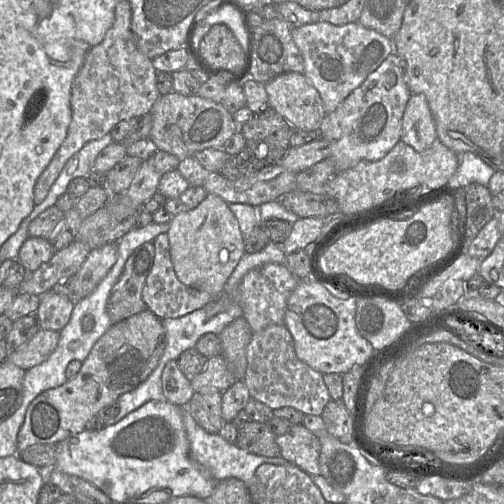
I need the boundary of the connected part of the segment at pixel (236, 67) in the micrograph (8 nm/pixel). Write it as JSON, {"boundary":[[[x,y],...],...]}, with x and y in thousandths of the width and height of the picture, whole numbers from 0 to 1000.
{"boundary":[[[425,52],[397,81],[395,99],[405,125],[419,137],[470,147],[482,139],[480,93],[450,52]]]}

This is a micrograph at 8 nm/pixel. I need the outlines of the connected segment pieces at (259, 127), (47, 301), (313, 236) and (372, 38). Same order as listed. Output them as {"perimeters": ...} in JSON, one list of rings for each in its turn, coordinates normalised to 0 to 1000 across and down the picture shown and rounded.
{"perimeters":[[[[546,218],[502,226],[474,260],[488,278],[502,337],[518,337],[552,323],[575,290],[579,250]]],[[[95,577],[79,587],[71,627],[79,653],[119,659],[137,639],[147,601],[131,587]]],[[[627,431],[593,433],[579,446],[579,458],[562,484],[552,484],[567,506],[603,496],[637,468],[643,438]]],[[[633,42],[579,56],[577,67],[603,117],[603,149],[633,183],[649,226],[665,220],[782,101],[780,79],[712,44],[661,50]]]]}

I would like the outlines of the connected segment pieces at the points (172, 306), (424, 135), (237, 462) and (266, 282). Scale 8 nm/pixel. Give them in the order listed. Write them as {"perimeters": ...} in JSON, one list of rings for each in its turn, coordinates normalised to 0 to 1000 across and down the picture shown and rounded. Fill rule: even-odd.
{"perimeters":[[[[331,462],[315,464],[306,474],[304,486],[306,520],[282,575],[282,591],[300,619],[319,635],[353,631],[395,615],[425,595],[427,589],[415,581],[369,567],[353,554],[339,516]]],[[[815,187],[800,226],[796,278],[837,302],[867,278],[863,240],[841,187]]],[[[363,808],[363,837],[377,881],[377,903],[385,917],[403,929],[429,954],[464,946],[490,960],[502,946],[508,931],[524,919],[546,923],[579,921],[560,905],[516,905],[478,891],[468,879],[448,875],[435,859],[419,861],[407,855],[385,831],[371,808]]],[[[530,522],[494,538],[472,567],[472,603],[502,661],[538,645],[563,645],[569,595],[593,556],[562,524]]]]}

